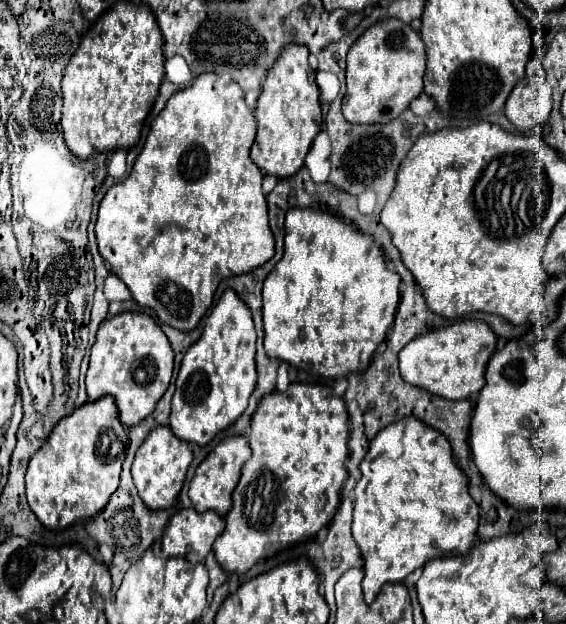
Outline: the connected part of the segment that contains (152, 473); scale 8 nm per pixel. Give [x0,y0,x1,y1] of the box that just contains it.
[132,425,192,509]

